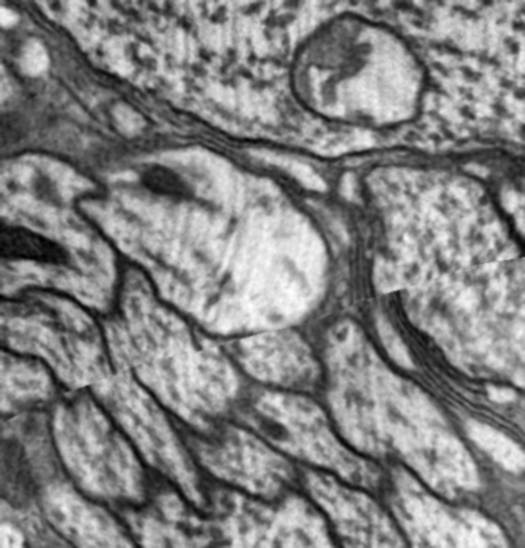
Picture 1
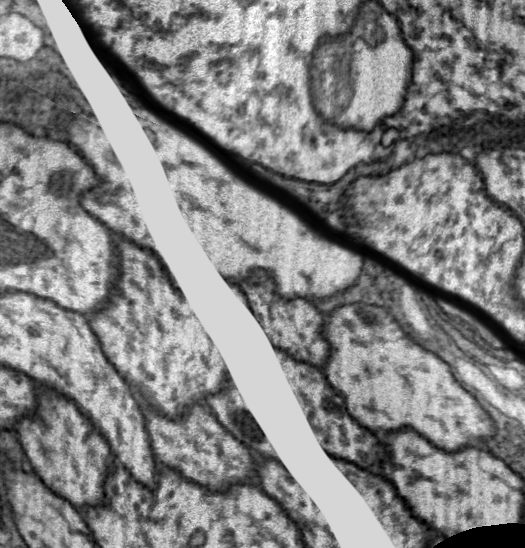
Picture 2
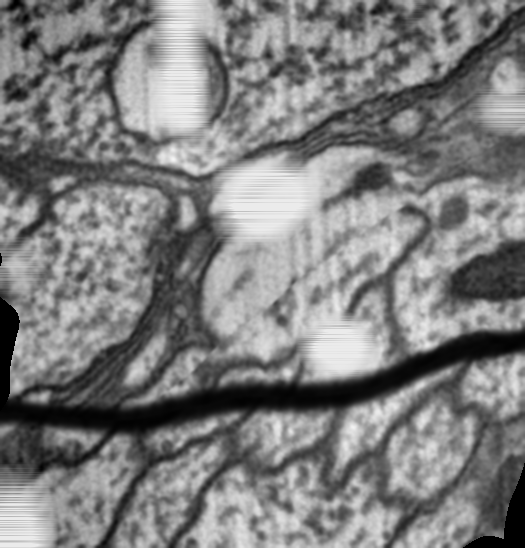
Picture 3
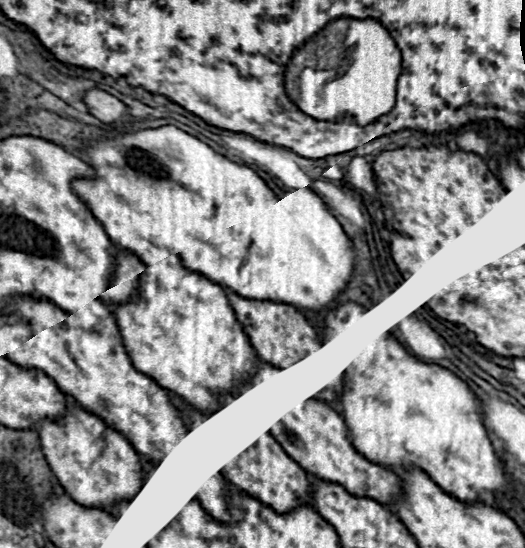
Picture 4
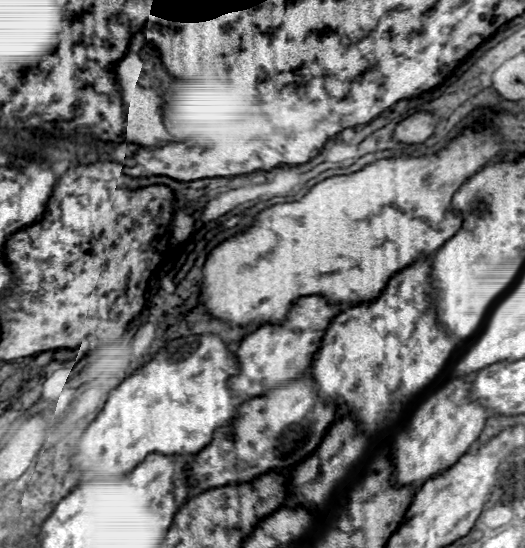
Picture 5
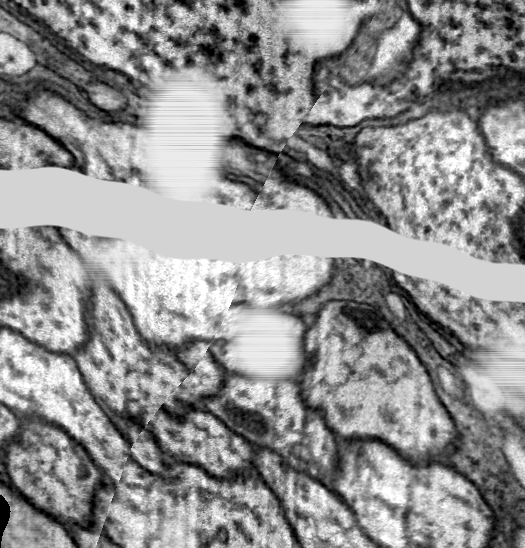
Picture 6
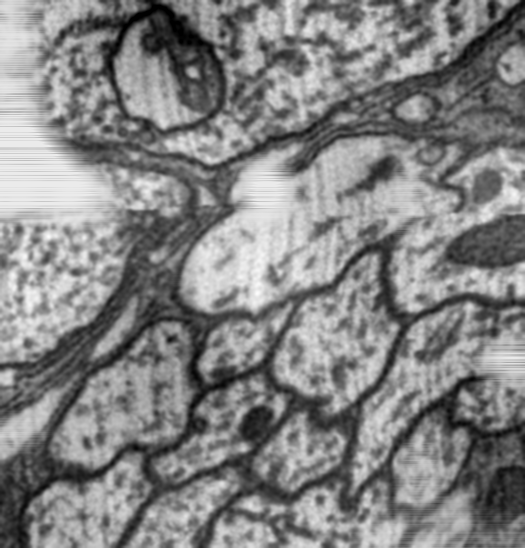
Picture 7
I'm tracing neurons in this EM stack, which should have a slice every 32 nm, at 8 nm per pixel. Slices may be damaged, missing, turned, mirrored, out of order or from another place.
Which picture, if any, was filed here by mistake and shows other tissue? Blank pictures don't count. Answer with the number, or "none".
none

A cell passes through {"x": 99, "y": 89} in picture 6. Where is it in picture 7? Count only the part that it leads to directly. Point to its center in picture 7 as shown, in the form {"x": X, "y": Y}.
{"x": 417, "y": 109}

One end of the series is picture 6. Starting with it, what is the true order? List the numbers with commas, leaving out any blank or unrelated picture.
6, 5, 2, 7, 3, 1, 4

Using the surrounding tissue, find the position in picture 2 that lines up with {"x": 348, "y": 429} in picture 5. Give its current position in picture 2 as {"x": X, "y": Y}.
{"x": 191, "y": 409}

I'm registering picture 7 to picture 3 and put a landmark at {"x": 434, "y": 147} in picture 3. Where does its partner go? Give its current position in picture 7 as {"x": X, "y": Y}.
{"x": 442, "y": 135}

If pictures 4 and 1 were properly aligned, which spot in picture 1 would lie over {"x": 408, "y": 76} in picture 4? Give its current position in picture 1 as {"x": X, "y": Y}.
{"x": 436, "y": 93}

